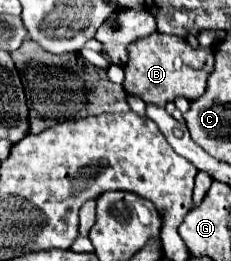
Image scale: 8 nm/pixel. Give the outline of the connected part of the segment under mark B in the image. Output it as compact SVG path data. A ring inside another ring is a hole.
M155 32L131 44L129 56L131 60L125 68L123 88L133 96L139 96L145 104L155 104L161 108L173 102L177 96L195 100L195 96L199 96L207 86L207 72L211 72L213 68L213 48L203 48L203 46L193 48L185 38L169 36L161 32Z

